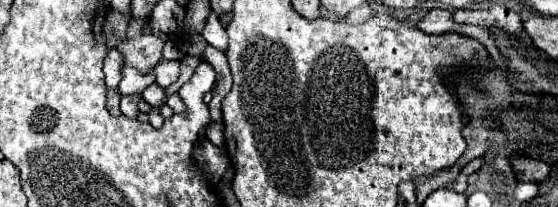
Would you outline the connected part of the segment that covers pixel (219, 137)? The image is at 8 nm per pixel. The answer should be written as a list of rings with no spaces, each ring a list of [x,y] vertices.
[[[213,122],[207,126],[206,138],[210,140],[216,146],[224,146],[225,139],[223,135],[223,124],[222,122]]]

